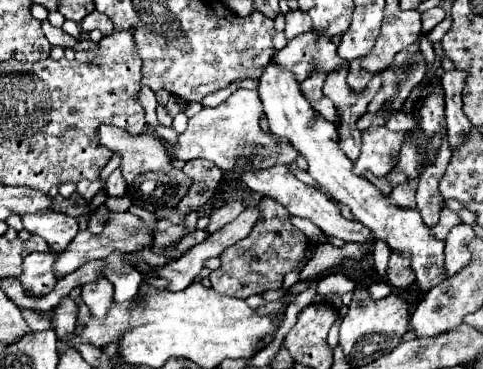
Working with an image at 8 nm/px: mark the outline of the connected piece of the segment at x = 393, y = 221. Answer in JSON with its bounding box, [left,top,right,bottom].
[257,60,447,294]

